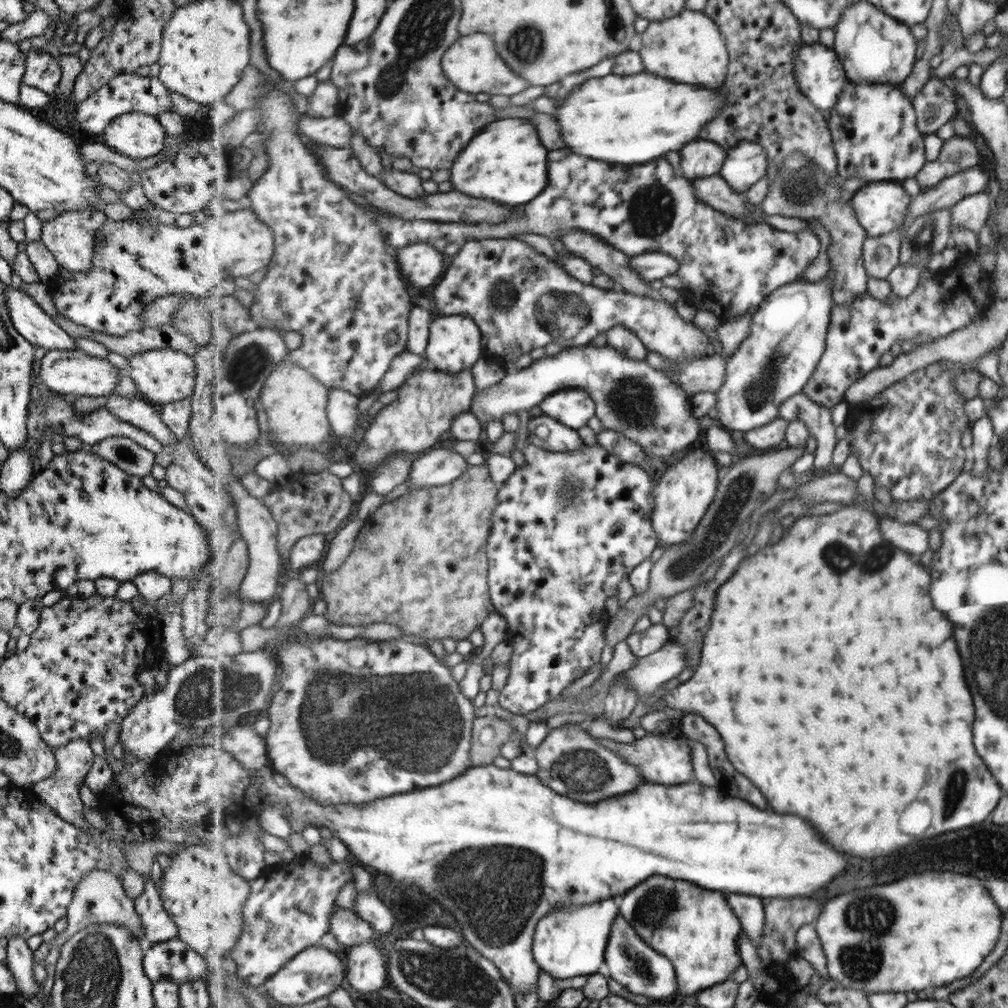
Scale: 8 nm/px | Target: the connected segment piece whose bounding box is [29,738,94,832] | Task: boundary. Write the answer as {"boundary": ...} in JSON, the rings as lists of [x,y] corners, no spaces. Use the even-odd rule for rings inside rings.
{"boundary":[[[78,738],[77,740],[71,740],[71,742],[63,746],[58,746],[53,752],[54,759],[57,763],[54,774],[49,778],[45,778],[29,786],[30,795],[39,802],[51,807],[52,810],[57,813],[60,822],[65,821],[66,823],[72,824],[82,830],[82,832],[92,830],[91,826],[83,817],[84,810],[81,800],[79,799],[79,793],[77,792],[77,784],[81,783],[82,778],[89,772],[94,759],[90,744],[87,740]]]}

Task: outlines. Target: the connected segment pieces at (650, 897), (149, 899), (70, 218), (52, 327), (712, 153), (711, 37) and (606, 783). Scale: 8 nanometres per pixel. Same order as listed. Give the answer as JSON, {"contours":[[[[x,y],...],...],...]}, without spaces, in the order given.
{"contours":[[[[653,876],[630,889],[619,899],[620,914],[628,919],[641,939],[661,955],[671,959],[676,966],[676,977],[681,999],[694,997],[702,990],[712,988],[727,981],[743,964],[739,954],[739,934],[743,930],[742,922],[728,902],[727,893],[721,890],[709,890],[684,879]]],[[[151,875],[146,876],[141,894],[134,898],[134,911],[142,924],[145,939],[153,944],[175,938],[177,929],[172,918],[162,907],[160,896],[155,890]]],[[[98,210],[60,212],[57,217],[42,223],[40,241],[53,255],[59,268],[70,272],[85,272],[92,267],[95,230],[105,220],[105,215]]],[[[11,286],[4,290],[5,306],[14,330],[34,347],[77,350],[73,340],[24,292]]],[[[698,139],[681,149],[679,155],[683,176],[696,179],[720,174],[728,151],[719,143]]],[[[685,9],[673,18],[652,21],[641,34],[637,49],[646,70],[681,84],[723,87],[729,72],[730,52],[720,26],[704,11]]],[[[585,721],[556,727],[533,751],[540,766],[537,776],[547,786],[577,802],[597,804],[605,801],[603,796],[621,796],[638,789],[643,783],[655,783],[646,780],[640,770],[629,764],[616,750],[599,744],[598,738],[583,729],[586,727]]]]}

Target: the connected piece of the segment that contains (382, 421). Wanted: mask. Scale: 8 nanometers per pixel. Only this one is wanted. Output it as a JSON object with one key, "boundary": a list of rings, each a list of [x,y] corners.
{"boundary":[[[468,369],[451,375],[445,372],[416,372],[409,375],[404,385],[397,390],[398,396],[389,405],[380,410],[380,413],[367,426],[362,434],[362,441],[359,442],[355,452],[354,464],[362,470],[373,470],[387,461],[387,458],[395,454],[425,454],[439,442],[439,438],[452,429],[454,418],[462,412],[468,412],[473,403],[473,397],[477,394],[475,375],[473,370]]]}

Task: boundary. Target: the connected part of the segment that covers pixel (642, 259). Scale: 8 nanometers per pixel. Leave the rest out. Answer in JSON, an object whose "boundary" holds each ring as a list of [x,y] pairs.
{"boundary":[[[666,250],[631,257],[630,265],[643,280],[653,282],[653,280],[661,280],[665,276],[675,276],[680,267],[680,260],[671,256]]]}

